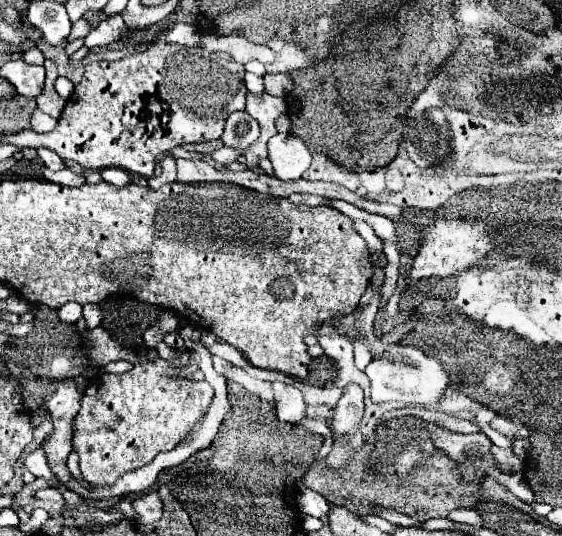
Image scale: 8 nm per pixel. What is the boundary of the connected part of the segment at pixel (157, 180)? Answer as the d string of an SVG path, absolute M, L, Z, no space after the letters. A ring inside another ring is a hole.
M164 157L164 159L160 161L158 173L148 179L148 185L150 185L152 189L160 189L162 185L172 183L172 181L176 181L176 161L174 161L174 157Z

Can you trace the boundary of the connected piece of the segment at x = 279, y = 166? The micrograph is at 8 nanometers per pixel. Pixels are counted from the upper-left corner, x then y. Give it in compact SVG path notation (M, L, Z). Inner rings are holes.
M278 133L268 141L270 161L278 179L294 181L310 167L312 155L308 147L292 133Z

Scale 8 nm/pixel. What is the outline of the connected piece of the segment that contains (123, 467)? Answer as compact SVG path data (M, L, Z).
M160 357L138 363L122 375L100 373L90 381L82 409L74 417L72 447L80 457L82 477L90 485L112 485L124 473L148 465L158 453L172 451L198 425L212 395L206 381L190 383Z

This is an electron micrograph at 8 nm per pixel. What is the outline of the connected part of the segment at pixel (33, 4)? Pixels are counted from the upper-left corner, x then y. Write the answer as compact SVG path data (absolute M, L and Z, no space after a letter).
M30 1L28 5L28 23L42 33L42 39L56 47L68 39L68 13L62 3L52 1Z

